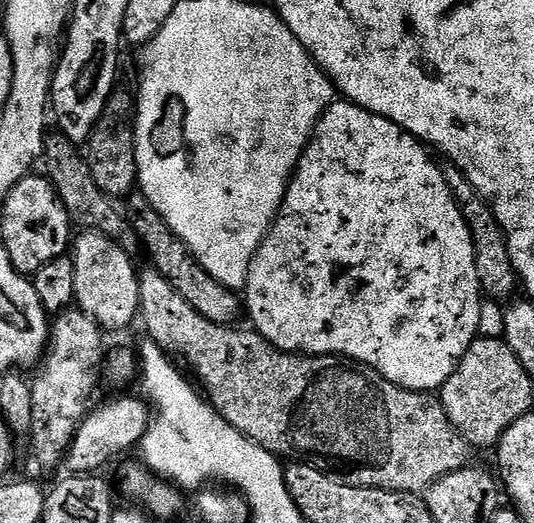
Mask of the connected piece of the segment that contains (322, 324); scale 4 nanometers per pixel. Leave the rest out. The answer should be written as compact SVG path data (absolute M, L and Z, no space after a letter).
M336 100L323 112L322 118L318 121L318 127L314 129L314 136L311 138L309 146L302 153L302 159L299 160L298 166L294 170L294 176L290 179L290 185L286 187L286 195L282 201L281 211L278 217L275 218L273 226L267 232L266 239L260 244L260 248L252 260L250 271L246 277L244 306L245 309L246 306L250 309L250 318L254 321L252 326L257 333L263 334L277 350L289 350L304 354L341 354L344 358L353 358L355 362L362 362L364 365L372 367L373 370L378 370L392 384L403 386L406 390L421 390L423 392L441 391L442 386L449 380L454 369L460 364L464 352L468 352L468 348L474 343L474 339L479 337L478 325L480 324L484 291L478 279L478 269L474 263L474 237L464 220L461 206L454 199L454 193L450 190L450 185L446 182L443 167L438 167L430 159L429 153L431 154L431 151L419 139L415 138L413 134L407 134L402 127L398 126L392 120L388 120L379 114L374 114L370 110L366 110L363 106L356 105L355 102Z

